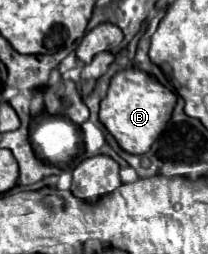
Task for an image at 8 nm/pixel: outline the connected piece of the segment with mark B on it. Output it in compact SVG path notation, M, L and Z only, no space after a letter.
M124 69L112 77L108 95L100 103L100 123L108 129L108 133L126 153L144 155L164 131L172 115L174 103L176 95L164 85L160 85L156 79L138 69Z

